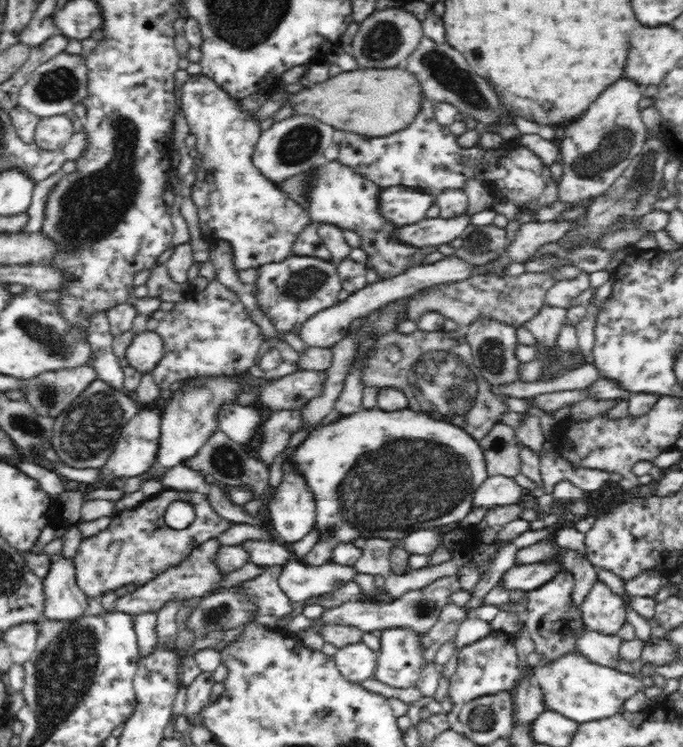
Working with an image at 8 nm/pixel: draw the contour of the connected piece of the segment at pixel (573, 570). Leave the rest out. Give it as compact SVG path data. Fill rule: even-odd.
M561 550L561 554L564 559L562 563L567 566L567 570L574 578L574 588L569 592L567 598L567 608L579 608L585 594L597 580L596 570L587 557L580 557L564 550Z

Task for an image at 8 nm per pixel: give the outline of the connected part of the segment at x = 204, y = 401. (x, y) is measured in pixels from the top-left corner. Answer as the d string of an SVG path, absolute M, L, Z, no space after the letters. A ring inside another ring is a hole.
M232 377L221 378L201 378L192 379L183 386L183 389L175 392L170 397L170 403L167 404L161 415L160 436L158 436L158 450L156 451L155 462L148 466L148 470L140 474L140 484L138 490L142 492L145 499L150 500L157 494L146 494L146 482L156 484L156 488L160 486L164 490L164 476L174 466L184 464L195 458L199 451L203 448L206 440L214 434L214 430L218 430L213 419L215 408L222 401L236 400L236 392L240 390L240 386L235 384Z

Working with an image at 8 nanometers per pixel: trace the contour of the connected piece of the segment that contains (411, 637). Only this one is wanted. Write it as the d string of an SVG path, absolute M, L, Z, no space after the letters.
M392 625L380 629L380 649L376 652L374 678L393 687L412 687L426 664L431 662L426 656L426 631L418 631L410 625Z

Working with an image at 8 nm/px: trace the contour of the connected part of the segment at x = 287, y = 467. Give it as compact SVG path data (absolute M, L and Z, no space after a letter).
M292 462L284 465L284 480L269 506L271 532L282 542L298 542L313 530L314 504L304 483L294 475Z

